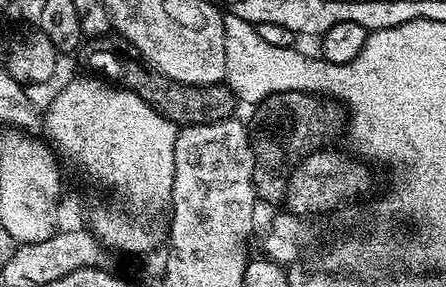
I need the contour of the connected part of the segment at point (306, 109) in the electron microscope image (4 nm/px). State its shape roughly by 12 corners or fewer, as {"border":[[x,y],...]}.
{"border":[[312,92],[261,101],[252,143],[256,196],[281,205],[290,173],[344,128]]}

